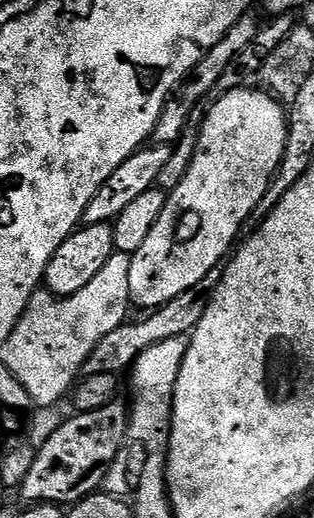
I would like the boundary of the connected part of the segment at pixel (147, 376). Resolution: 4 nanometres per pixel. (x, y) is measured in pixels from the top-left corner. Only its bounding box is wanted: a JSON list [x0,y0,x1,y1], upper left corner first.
[106,335,189,495]

